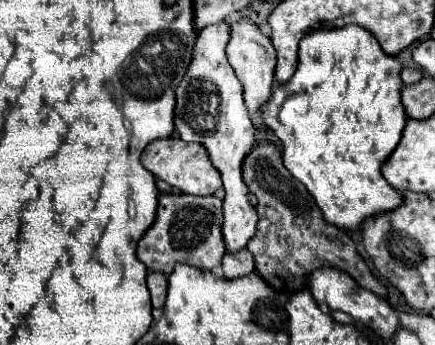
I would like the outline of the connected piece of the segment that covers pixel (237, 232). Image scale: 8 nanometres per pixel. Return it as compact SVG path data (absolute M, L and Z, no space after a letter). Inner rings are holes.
M219 22L205 26L199 32L193 62L177 88L177 108L175 108L175 130L185 142L201 142L213 166L221 172L223 188L227 192L223 200L223 236L227 252L237 252L247 246L255 234L257 212L249 202L249 188L243 182L243 162L257 144L249 112L243 102L243 86L237 80L231 64L227 62L225 46L229 42L229 24Z

